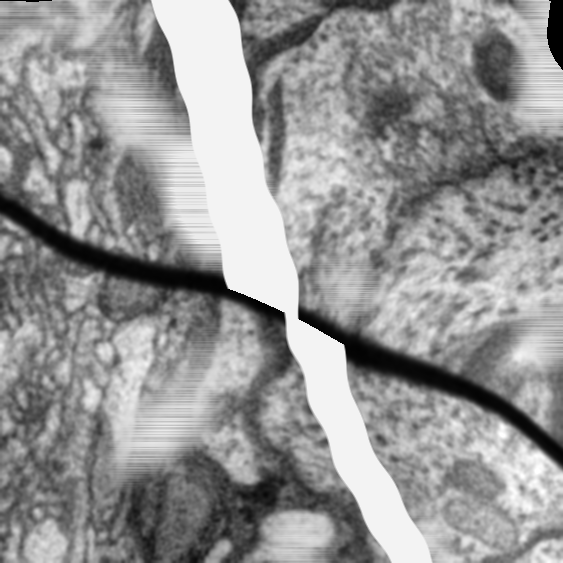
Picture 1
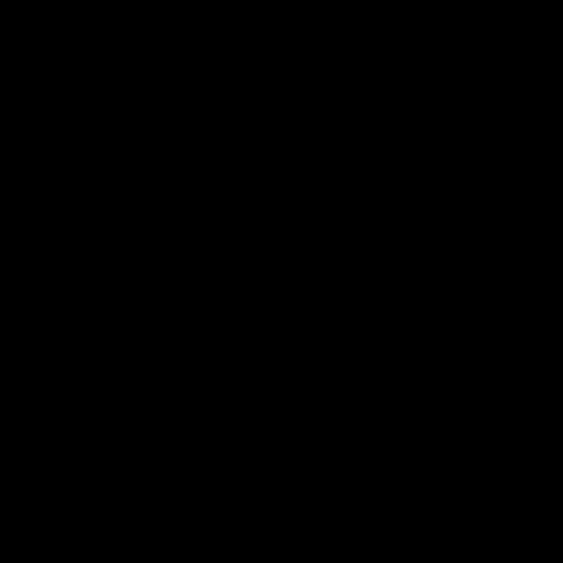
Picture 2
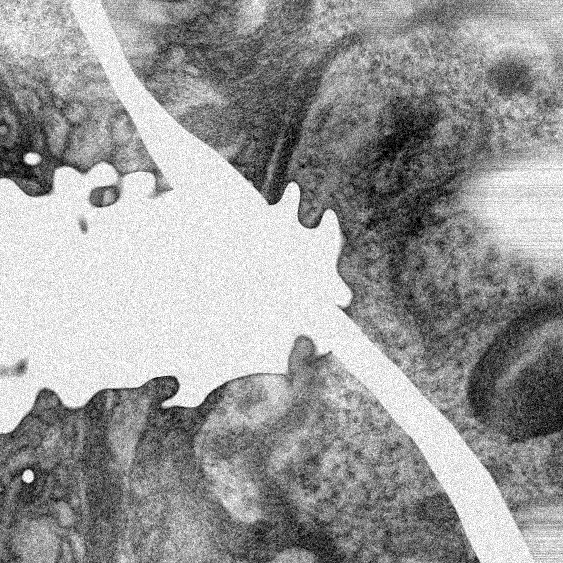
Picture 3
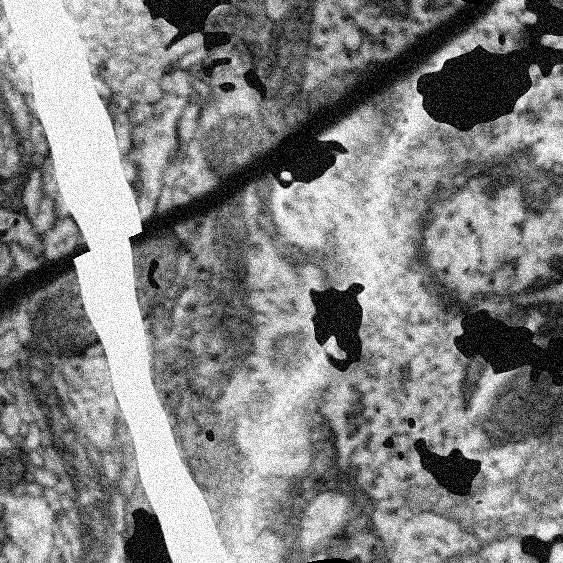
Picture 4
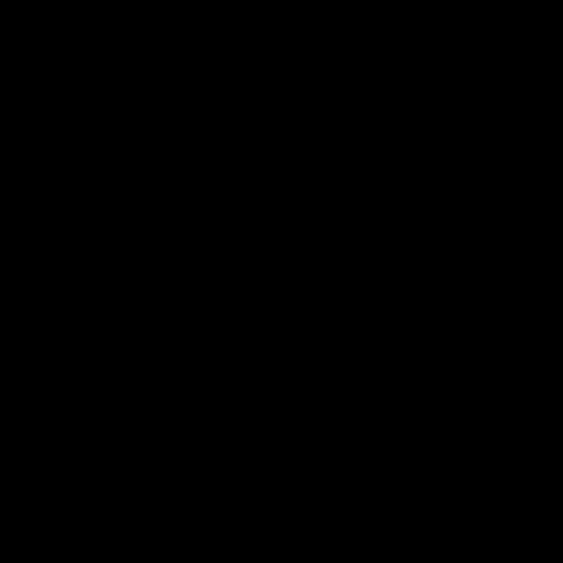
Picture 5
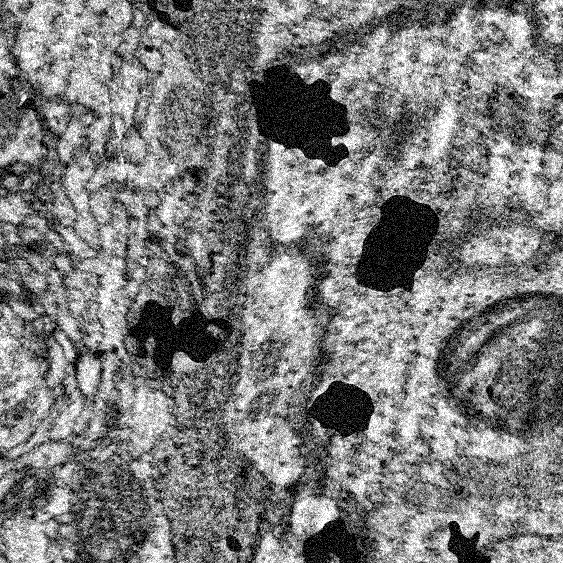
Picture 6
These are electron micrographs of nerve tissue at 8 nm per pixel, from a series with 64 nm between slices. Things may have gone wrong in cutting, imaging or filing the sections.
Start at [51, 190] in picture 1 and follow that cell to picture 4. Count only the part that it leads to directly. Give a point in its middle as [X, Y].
[39, 212]

